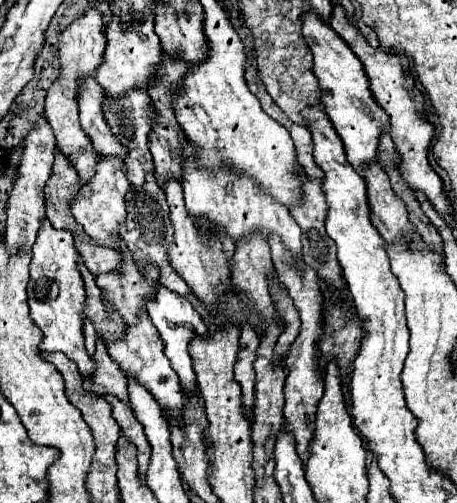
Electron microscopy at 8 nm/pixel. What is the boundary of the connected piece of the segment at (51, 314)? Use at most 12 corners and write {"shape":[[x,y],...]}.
{"shape":[[44,221],[28,303],[44,353],[90,365],[70,231]]}

